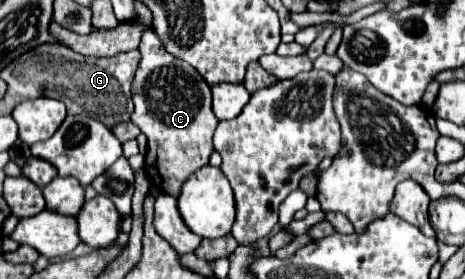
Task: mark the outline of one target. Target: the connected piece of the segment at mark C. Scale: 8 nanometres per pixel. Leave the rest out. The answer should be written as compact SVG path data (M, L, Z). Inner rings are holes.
M146 28L140 42L140 66L132 84L134 114L130 120L146 134L148 152L144 160L144 170L152 184L162 186L160 192L170 196L180 194L182 182L198 168L208 164L214 152L212 134L218 120L212 112L212 92L204 78L176 56L168 54L152 28Z

